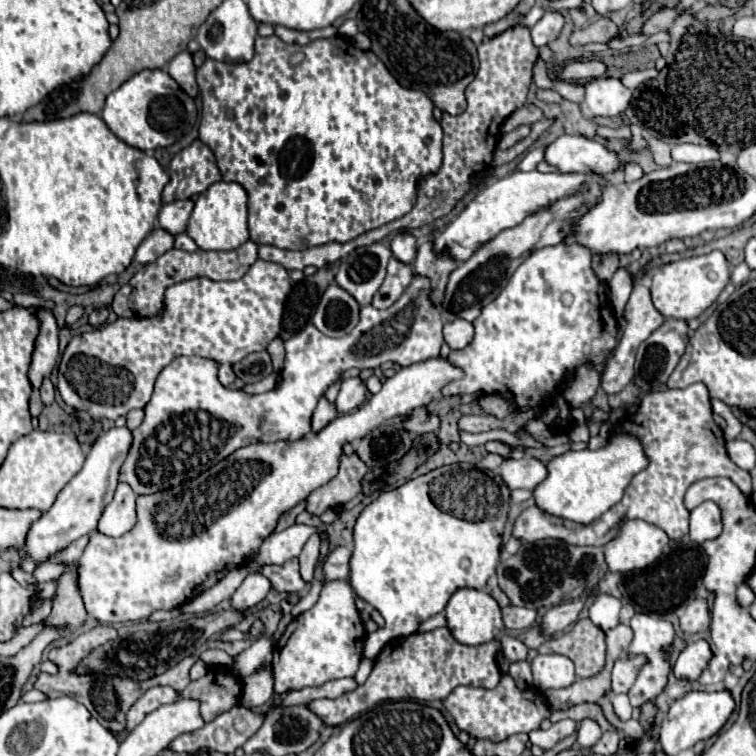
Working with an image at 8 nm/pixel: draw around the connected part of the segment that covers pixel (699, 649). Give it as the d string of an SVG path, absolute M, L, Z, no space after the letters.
M692 641L688 643L688 647L678 655L676 663L674 663L674 675L678 679L688 679L688 681L696 681L702 671L706 669L706 665L712 659L712 651L710 645L706 641Z

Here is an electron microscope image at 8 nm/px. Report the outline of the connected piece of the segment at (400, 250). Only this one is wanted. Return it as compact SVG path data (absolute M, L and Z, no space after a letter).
M398 233L394 235L390 249L396 259L400 259L402 263L410 263L410 259L416 257L416 239L410 233Z

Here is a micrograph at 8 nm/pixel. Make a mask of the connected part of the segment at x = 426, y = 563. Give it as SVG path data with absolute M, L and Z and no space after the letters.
M446 465L438 469L438 507L428 495L432 473L420 475L392 491L382 491L354 525L354 551L350 557L350 585L354 593L370 603L386 621L384 629L370 633L364 645L364 657L376 659L382 647L396 639L418 631L418 625L428 617L442 613L450 595L460 587L484 589L490 575L496 573L500 561L500 543L510 507L510 489L498 475L486 473L478 467Z

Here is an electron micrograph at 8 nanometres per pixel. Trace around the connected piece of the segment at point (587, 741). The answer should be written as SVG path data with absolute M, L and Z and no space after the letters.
M586 719L578 725L578 739L576 739L576 745L582 747L582 749L592 749L598 741L600 741L600 727L592 721L592 719Z

